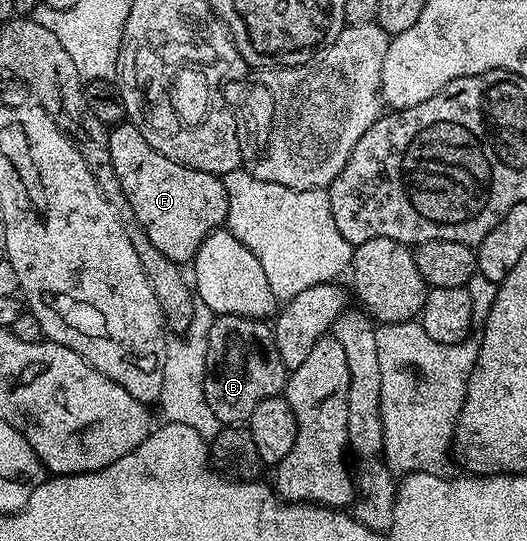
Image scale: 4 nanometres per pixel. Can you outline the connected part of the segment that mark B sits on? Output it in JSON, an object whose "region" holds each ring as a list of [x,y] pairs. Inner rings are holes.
{"region":[[[220,315],[213,320],[207,337],[206,380],[203,389],[208,405],[222,425],[245,424],[260,401],[281,396],[285,392],[287,378],[288,368],[284,361],[280,361],[274,328],[269,322],[239,315]]]}

